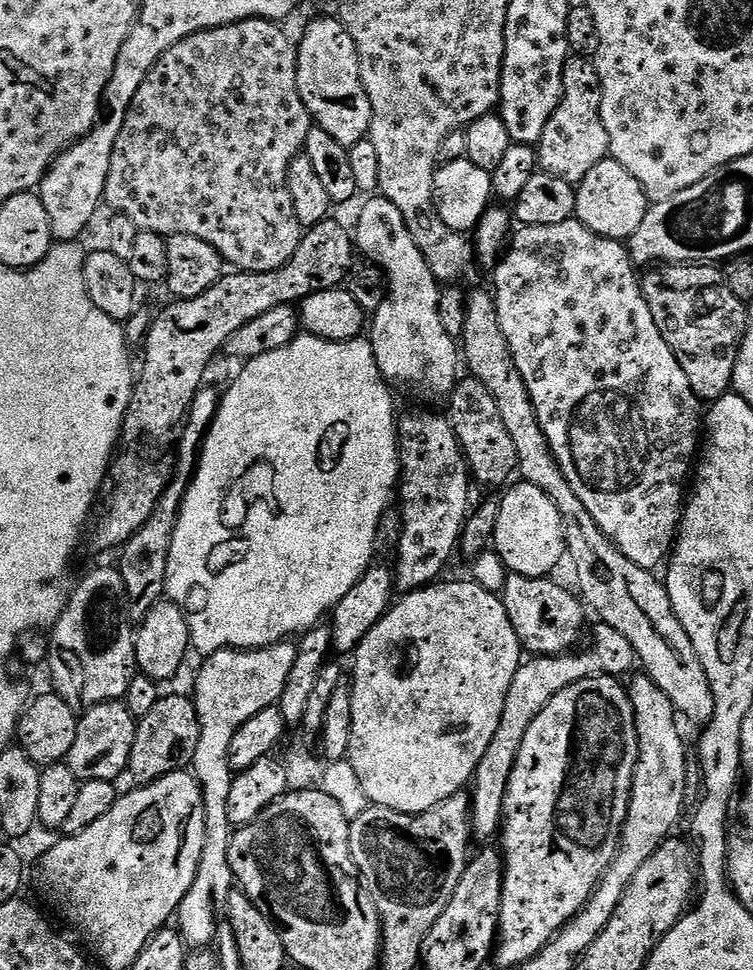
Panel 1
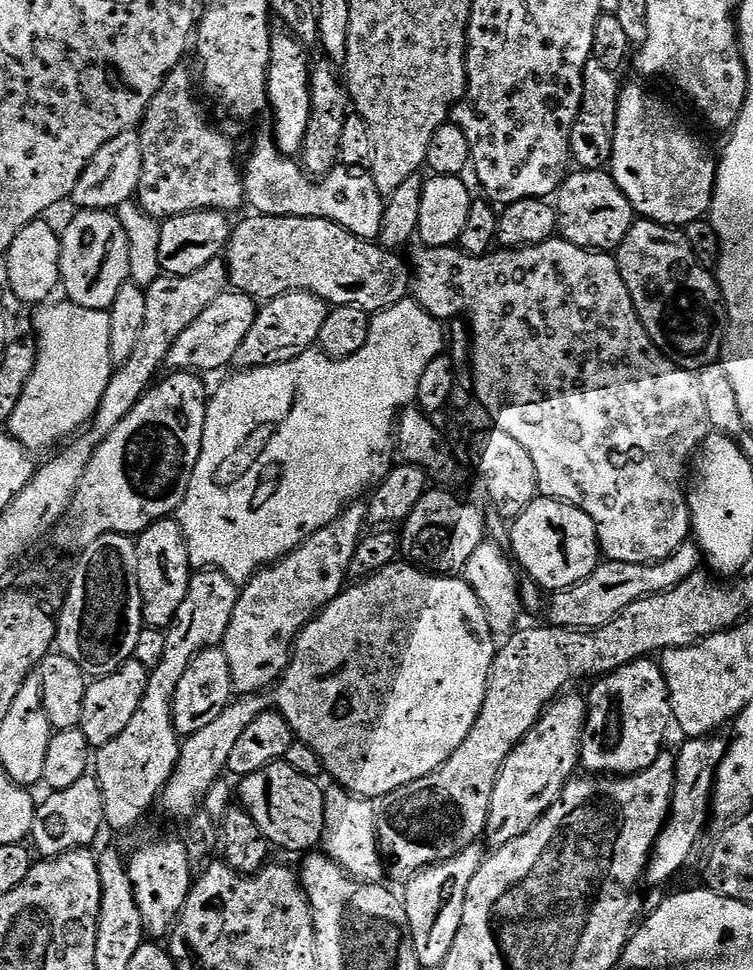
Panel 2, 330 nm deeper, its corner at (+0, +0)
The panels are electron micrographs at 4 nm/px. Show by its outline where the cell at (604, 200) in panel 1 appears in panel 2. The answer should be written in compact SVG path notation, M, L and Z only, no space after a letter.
M576 170L565 176L560 191L555 193L554 207L559 235L583 248L615 250L634 223L632 204L604 170Z

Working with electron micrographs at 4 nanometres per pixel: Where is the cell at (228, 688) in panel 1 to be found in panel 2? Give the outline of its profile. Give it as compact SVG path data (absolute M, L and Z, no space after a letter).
M350 504L337 520L315 532L283 560L261 568L239 589L234 618L230 618L222 645L230 664L233 693L241 697L264 694L279 681L288 668L301 630L324 605L344 591L350 558L354 558L365 532L365 505Z

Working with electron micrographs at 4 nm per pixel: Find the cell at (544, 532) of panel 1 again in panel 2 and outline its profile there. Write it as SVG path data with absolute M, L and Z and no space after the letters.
M540 496L518 518L510 524L511 555L522 569L523 575L541 589L555 594L581 584L601 563L602 553L598 534L590 514L573 504L564 504L561 500L552 500L549 496Z

